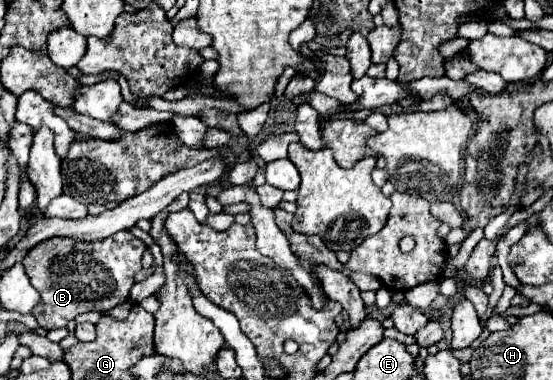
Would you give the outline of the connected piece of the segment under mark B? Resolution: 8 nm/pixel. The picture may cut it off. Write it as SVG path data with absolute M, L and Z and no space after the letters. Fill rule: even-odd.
M118 231L102 241L74 241L52 237L28 251L22 265L32 287L40 293L34 317L44 329L66 327L70 319L84 311L110 311L128 299L134 275L142 269L142 251L146 245L130 231Z

